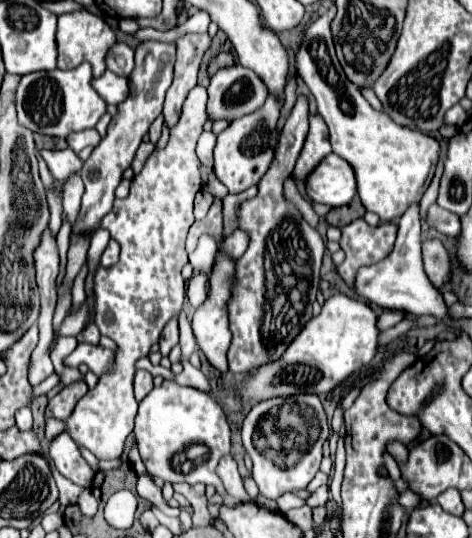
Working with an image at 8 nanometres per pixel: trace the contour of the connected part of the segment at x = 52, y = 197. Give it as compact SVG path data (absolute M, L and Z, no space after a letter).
M55 184L55 190L47 194L47 200L49 200L49 210L51 210L51 222L49 222L49 232L53 236L57 236L59 228L61 228L61 198L59 198L59 184Z

